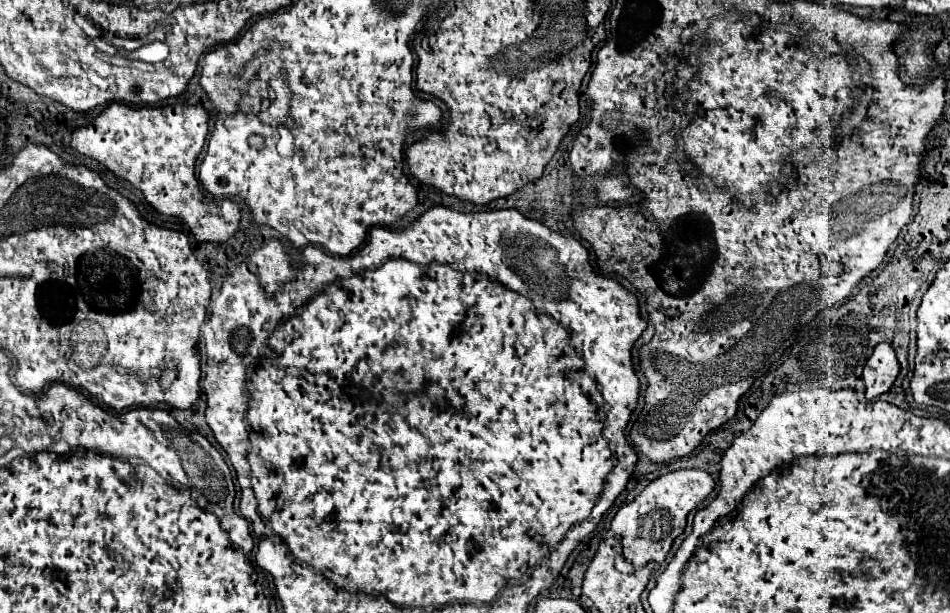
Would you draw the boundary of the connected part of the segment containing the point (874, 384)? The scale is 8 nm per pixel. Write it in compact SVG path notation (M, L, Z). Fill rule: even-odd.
M889 343L877 345L863 369L865 397L869 401L875 401L879 395L887 393L895 383L897 375L899 375L899 361L895 357L893 347Z

